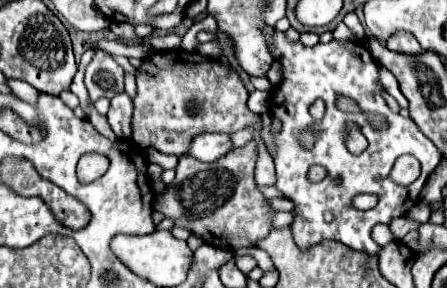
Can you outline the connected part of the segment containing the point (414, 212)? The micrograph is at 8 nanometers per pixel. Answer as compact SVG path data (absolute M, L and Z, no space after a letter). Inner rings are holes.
M423 201L416 203L407 213L407 216L417 222L428 222L431 216L430 207Z

